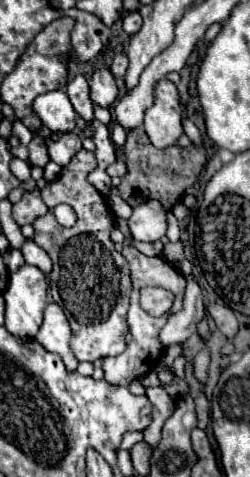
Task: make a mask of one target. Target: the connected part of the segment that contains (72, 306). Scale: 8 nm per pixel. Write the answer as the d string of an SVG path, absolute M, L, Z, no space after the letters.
M80 150L60 172L60 178L50 182L40 194L42 194L42 200L44 204L52 210L56 204L60 202L66 202L70 204L76 214L78 214L78 222L74 228L62 228L54 214L48 212L46 216L38 218L32 226L36 230L36 236L34 236L34 242L52 258L54 262L54 274L52 274L52 298L54 298L54 292L58 294L56 296L56 302L64 308L64 314L72 326L72 340L70 340L70 348L72 352L76 354L76 358L80 362L94 362L96 358L106 358L106 356L116 356L120 354L124 348L126 348L126 334L128 334L128 324L126 324L126 312L128 312L128 306L130 306L130 292L132 292L132 282L130 282L130 268L128 268L128 262L126 258L116 252L114 248L114 242L110 240L110 232L114 228L114 220L110 220L110 210L106 206L106 200L104 196L88 182L88 174L98 166L96 162L96 156L94 152L88 152L88 150Z

